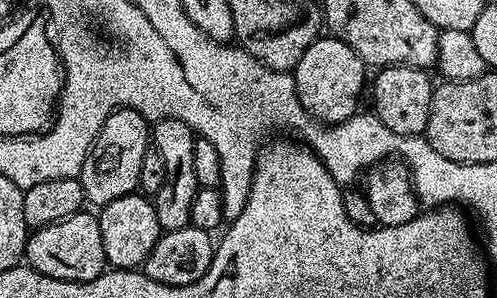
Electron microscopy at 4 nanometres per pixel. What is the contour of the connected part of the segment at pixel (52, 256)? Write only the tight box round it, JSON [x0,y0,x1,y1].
[24,212,107,282]

